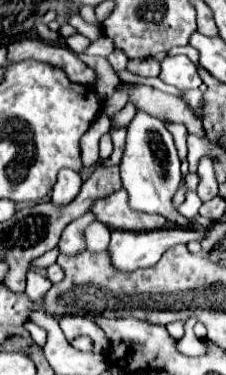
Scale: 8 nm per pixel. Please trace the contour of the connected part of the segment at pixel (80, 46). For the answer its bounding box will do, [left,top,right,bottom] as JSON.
[65,34,89,54]

